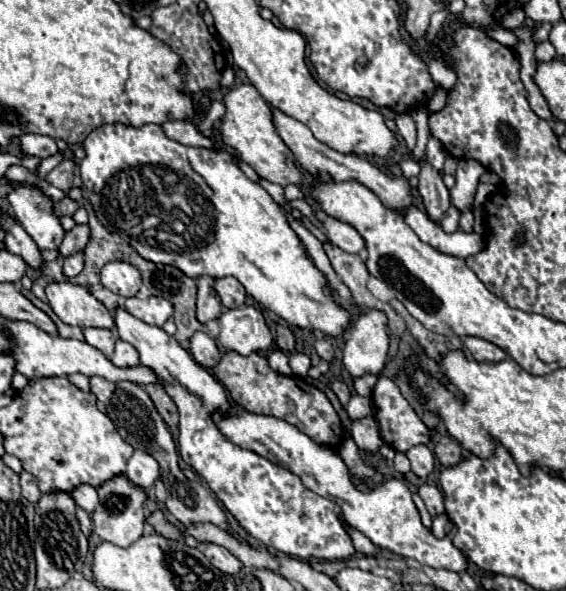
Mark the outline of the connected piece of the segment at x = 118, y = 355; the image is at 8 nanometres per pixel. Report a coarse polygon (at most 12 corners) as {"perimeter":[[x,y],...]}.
{"perimeter":[[117,341],[111,361],[117,367],[133,367],[139,353],[133,345]]}

